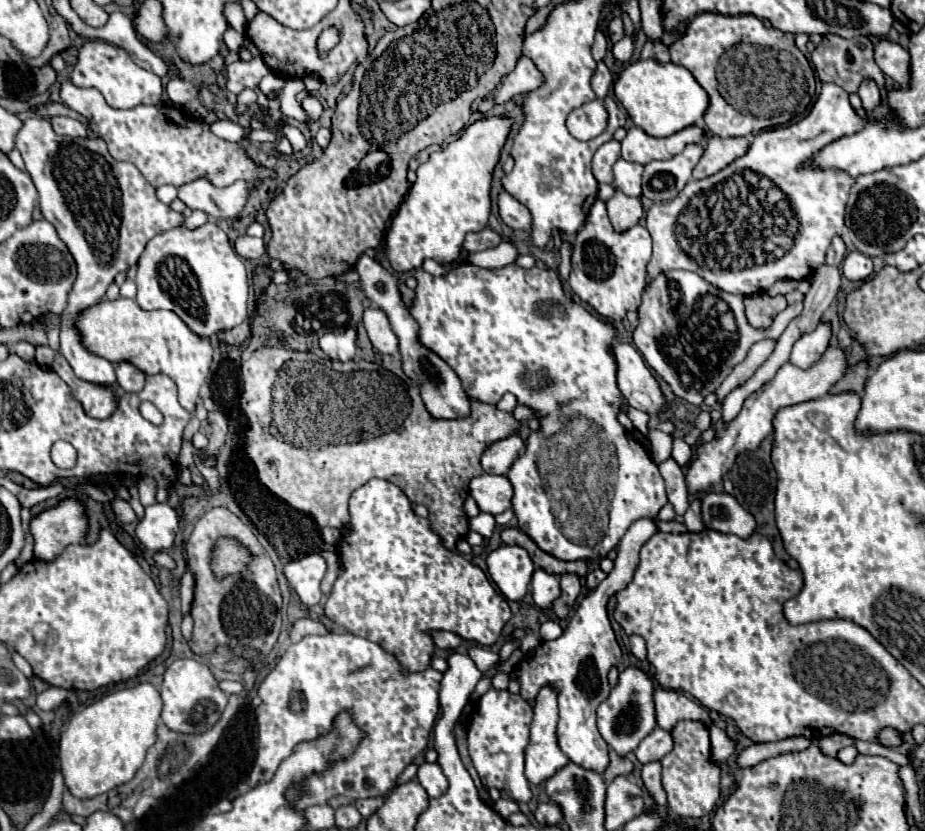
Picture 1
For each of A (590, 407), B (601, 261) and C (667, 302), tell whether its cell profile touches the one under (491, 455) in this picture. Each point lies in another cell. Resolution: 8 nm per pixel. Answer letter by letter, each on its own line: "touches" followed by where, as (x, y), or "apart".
A: touches (512, 463)
B: apart
C: apart

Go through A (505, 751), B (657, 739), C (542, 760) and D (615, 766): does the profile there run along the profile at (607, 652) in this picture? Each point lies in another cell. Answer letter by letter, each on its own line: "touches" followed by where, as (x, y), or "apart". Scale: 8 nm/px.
A: touches (524, 699)
B: apart
C: touches (557, 720)
D: touches (608, 762)

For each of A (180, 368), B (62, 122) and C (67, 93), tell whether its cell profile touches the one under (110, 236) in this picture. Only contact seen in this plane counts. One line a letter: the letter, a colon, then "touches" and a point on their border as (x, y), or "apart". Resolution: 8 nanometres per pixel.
A: touches (81, 338)
B: touches (63, 134)
C: touches (126, 161)

